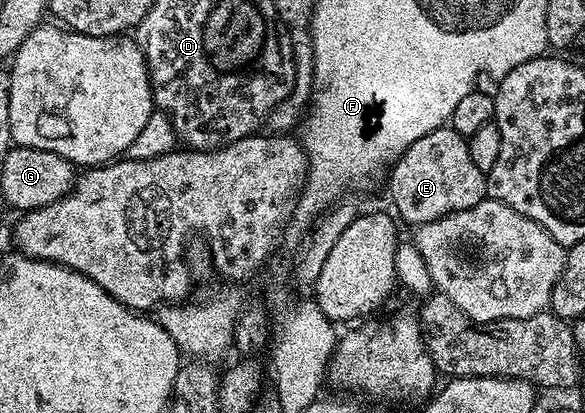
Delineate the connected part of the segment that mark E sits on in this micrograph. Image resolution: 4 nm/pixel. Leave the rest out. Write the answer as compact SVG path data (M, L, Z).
M451 126L430 130L426 138L418 138L391 165L387 176L395 215L411 226L429 224L458 210L470 210L470 206L478 206L486 199L488 191L486 174L474 166L466 137Z

